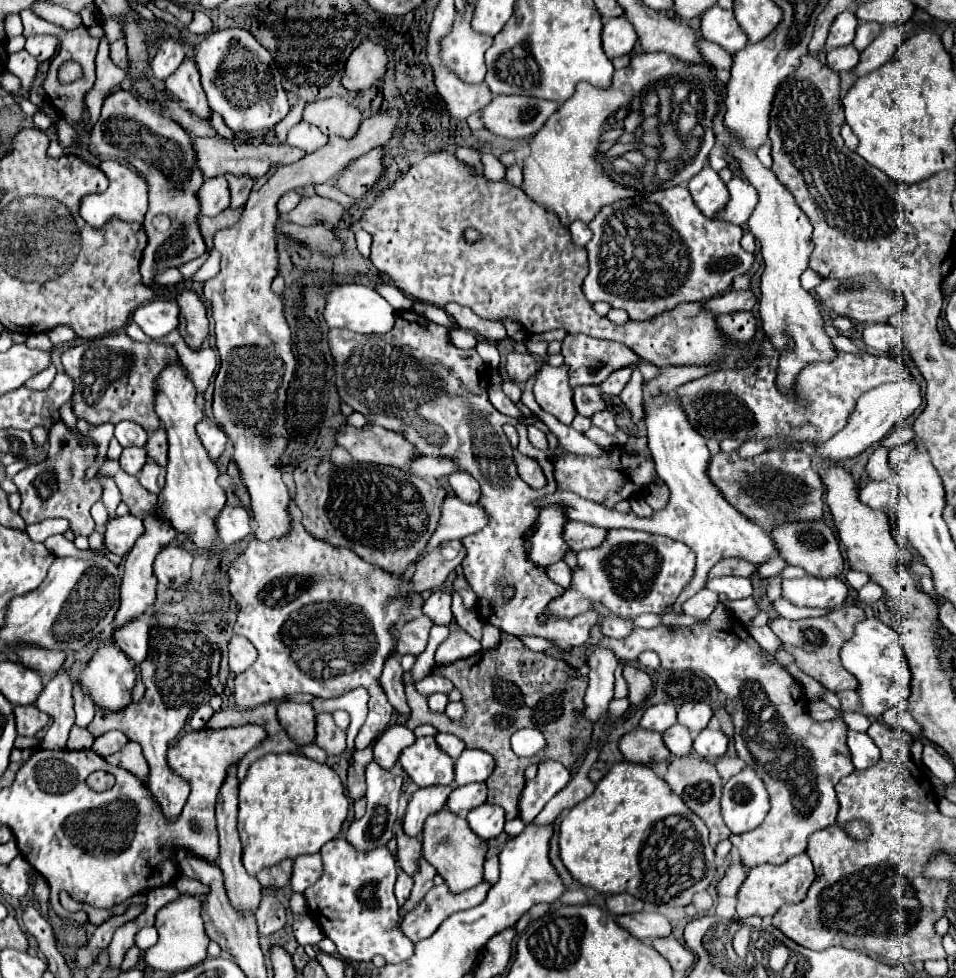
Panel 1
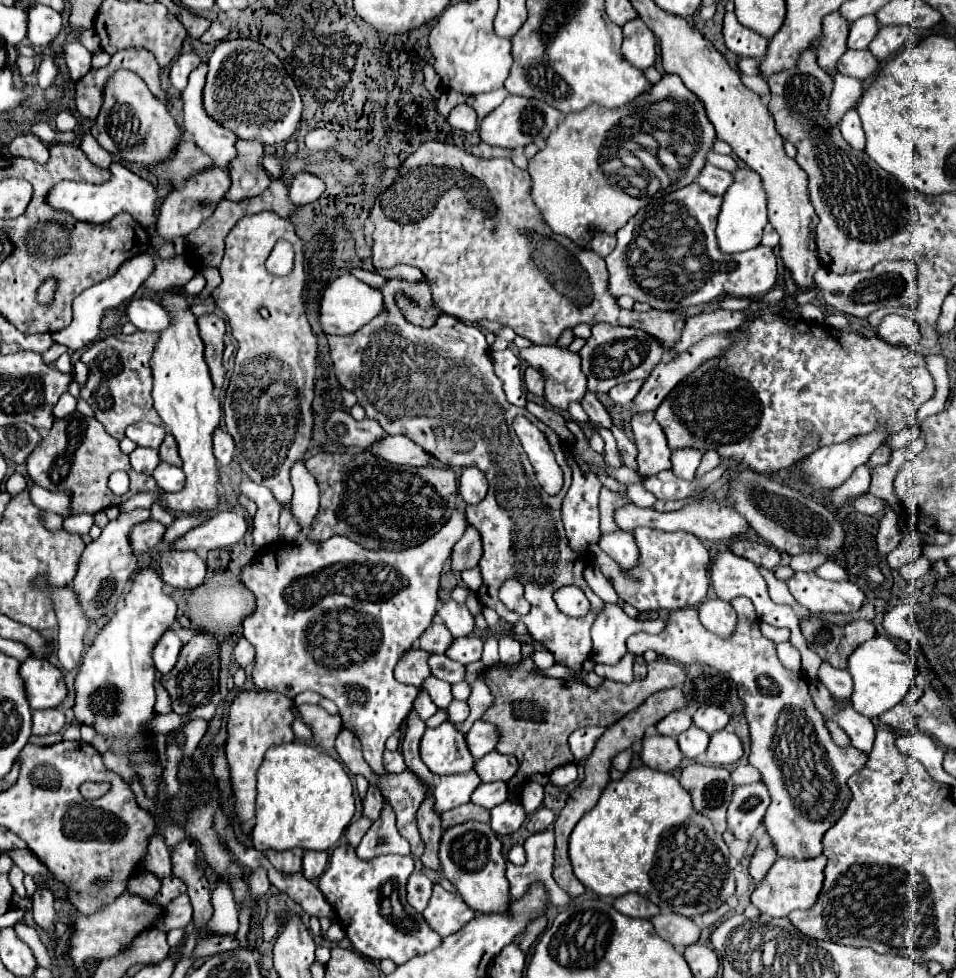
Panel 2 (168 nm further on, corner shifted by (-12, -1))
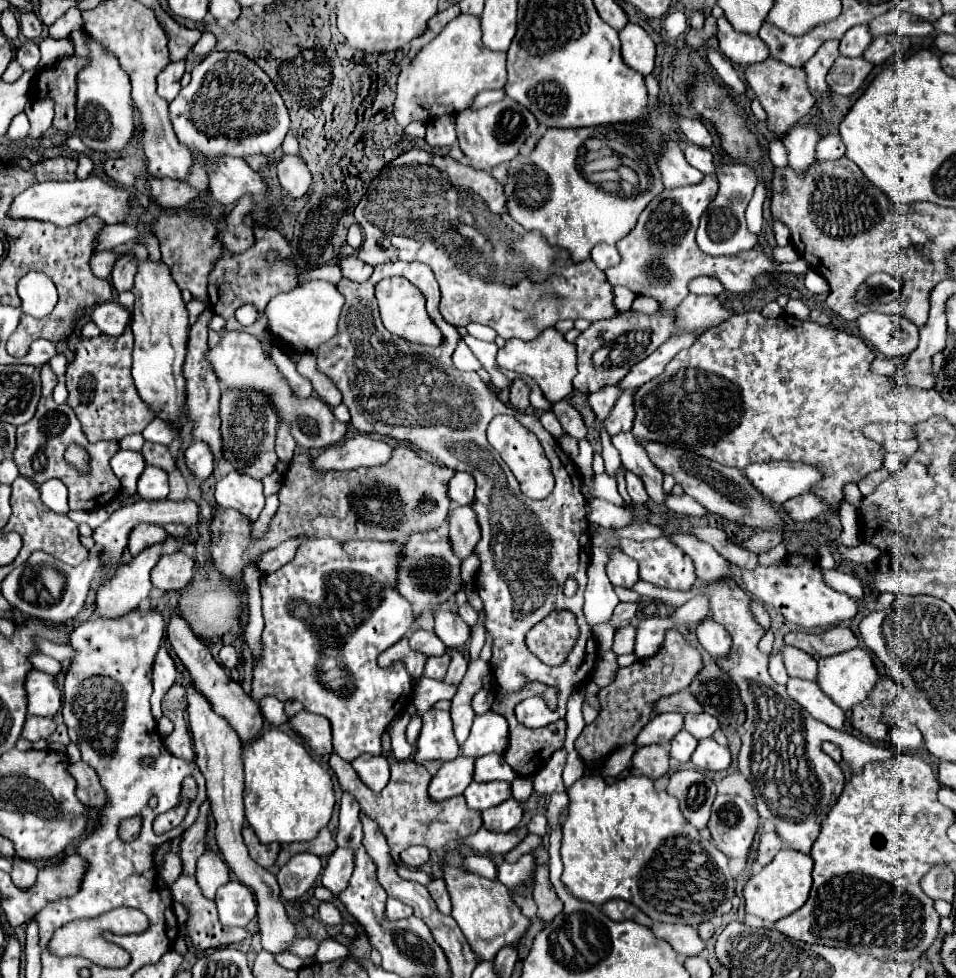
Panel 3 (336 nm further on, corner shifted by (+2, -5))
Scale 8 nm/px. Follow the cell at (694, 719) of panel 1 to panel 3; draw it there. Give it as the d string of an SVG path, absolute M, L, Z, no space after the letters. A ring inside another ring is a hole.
M687 713L685 715L685 729L695 737L695 739L705 739L705 737L711 737L717 729L719 729L719 723L713 715L709 713Z

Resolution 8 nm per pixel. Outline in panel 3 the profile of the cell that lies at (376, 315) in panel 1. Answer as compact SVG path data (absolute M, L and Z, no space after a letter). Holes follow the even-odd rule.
M307 281L297 285L289 293L279 293L265 307L265 317L269 321L269 329L275 337L281 337L283 343L301 351L313 351L321 343L329 341L333 333L337 333L337 321L341 313L343 297L337 293L337 287L327 281Z

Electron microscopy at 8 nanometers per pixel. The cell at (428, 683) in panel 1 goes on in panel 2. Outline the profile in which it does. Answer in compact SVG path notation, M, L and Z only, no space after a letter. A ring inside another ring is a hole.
M429 655L429 669L441 681L465 681L465 667L445 655Z

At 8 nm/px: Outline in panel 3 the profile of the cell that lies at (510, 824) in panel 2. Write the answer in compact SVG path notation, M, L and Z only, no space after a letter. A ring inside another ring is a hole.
M507 799L501 805L483 811L483 825L495 833L511 831L519 825L521 817L523 817L521 803L517 803L515 799Z

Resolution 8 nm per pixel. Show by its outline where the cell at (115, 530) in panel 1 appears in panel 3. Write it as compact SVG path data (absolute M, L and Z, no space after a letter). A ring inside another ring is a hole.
M137 525L129 535L129 551L131 555L139 555L143 549L155 543L163 543L167 537L169 535L161 525Z

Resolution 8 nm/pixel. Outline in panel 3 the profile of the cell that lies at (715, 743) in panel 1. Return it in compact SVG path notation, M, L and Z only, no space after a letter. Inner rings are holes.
M701 739L691 761L701 771L723 771L731 765L731 753L727 747L715 743L715 739Z

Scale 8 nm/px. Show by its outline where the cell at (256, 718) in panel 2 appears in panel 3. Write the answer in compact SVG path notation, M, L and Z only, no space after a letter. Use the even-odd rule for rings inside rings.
M173 613L169 623L167 623L167 641L169 641L171 649L175 649L175 655L181 659L185 669L189 671L193 685L197 685L197 689L201 689L201 693L205 693L205 697L209 697L209 701L213 701L213 709L217 709L217 713L221 713L221 717L225 717L229 721L229 725L233 725L233 729L237 731L237 735L243 741L253 739L263 727L263 717L261 717L259 705L241 689L239 683L229 679L225 669L215 661L209 645L205 645L191 631L189 623L177 613Z

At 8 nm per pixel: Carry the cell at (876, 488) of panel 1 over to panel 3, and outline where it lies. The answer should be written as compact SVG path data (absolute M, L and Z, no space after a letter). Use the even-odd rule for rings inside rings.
M803 493L803 495L797 495L793 499L789 499L787 503L781 503L779 509L791 517L793 521L811 521L813 517L825 513L825 511L831 511L831 507L825 507L821 505L821 499L815 497L813 493Z

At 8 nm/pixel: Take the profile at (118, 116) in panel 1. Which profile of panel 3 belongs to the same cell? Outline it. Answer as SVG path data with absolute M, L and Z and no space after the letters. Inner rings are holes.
M85 35L85 43L89 49L87 65L77 73L77 135L91 149L115 153L133 139L135 131L129 77L125 77L117 57L109 53L97 39Z

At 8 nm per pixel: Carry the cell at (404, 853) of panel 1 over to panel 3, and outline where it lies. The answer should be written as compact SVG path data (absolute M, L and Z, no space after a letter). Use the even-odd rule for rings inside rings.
M337 753L331 755L329 765L337 775L341 791L353 795L361 807L361 813L379 823L381 833L387 837L387 843L393 849L393 857L399 857L399 853L411 845L425 845L429 851L439 851L461 837L473 835L483 825L481 811L469 809L463 795L451 797L447 801L433 801L427 793L431 773L419 763L413 761L393 763L391 779L379 795L373 795L371 789L365 789L357 773L353 773L351 763L337 757Z

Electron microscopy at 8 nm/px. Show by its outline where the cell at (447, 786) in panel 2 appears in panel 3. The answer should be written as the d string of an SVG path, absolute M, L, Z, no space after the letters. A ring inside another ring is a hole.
M459 755L451 761L443 761L441 769L437 771L437 775L429 785L431 799L443 801L461 795L467 789L467 785L473 781L473 763L475 759L465 755Z

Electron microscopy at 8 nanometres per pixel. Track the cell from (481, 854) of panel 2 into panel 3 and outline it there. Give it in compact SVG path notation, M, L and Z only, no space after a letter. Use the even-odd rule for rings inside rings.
M449 847L445 883L453 903L451 917L461 927L475 955L479 955L481 961L491 961L499 949L507 945L517 945L517 941L527 933L531 921L521 913L521 909L517 907L517 903L513 901L513 895L509 893L509 889L505 889L505 885L501 885L499 881L483 879L479 875L463 871L461 869L463 859L465 855L461 847Z

